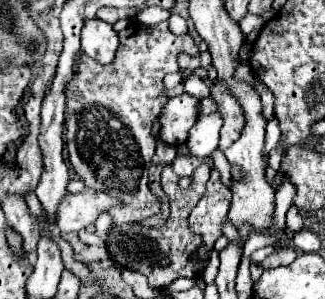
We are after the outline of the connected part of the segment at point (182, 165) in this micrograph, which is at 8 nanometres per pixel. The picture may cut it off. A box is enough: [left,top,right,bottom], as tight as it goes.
[172,156,202,176]

